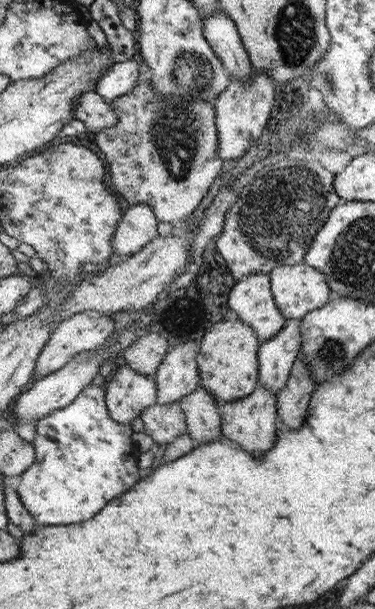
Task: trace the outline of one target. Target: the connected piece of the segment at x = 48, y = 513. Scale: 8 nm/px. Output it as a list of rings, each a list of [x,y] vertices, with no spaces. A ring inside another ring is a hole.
[[[91,383],[73,404],[37,424],[37,462],[22,474],[18,491],[40,526],[87,522],[140,479],[137,458],[142,452],[131,440],[133,428],[113,418],[107,395],[108,389]]]

